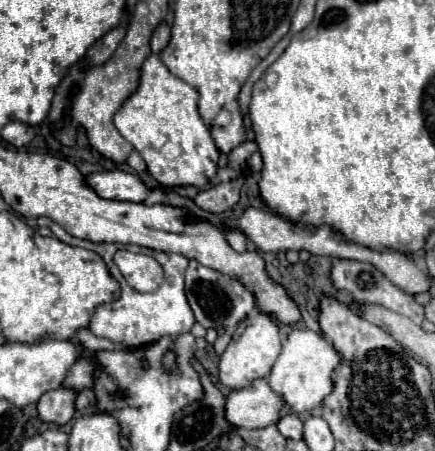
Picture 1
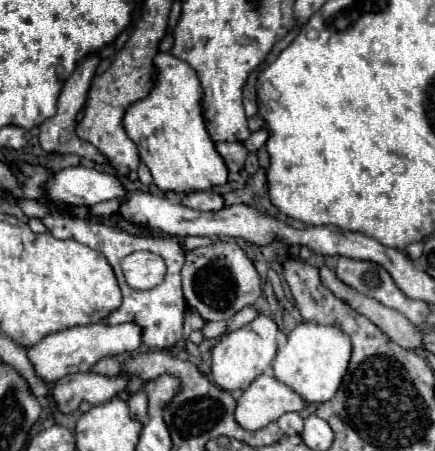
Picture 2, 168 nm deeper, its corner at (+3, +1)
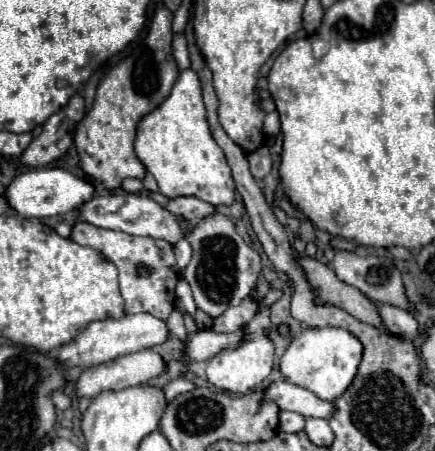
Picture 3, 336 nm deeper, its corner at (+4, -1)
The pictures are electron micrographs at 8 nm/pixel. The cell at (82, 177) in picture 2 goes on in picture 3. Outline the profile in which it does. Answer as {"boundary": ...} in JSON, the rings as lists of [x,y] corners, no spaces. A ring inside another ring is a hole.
{"boundary":[[[34,168],[22,172],[2,192],[8,206],[16,210],[22,218],[38,218],[38,220],[52,216],[66,216],[68,212],[74,212],[80,204],[84,204],[84,200],[90,200],[92,194],[94,194],[92,184],[63,168]]]}

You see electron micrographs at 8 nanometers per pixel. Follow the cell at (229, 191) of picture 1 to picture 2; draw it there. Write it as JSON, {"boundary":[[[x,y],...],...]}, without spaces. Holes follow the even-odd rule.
{"boundary":[[[205,190],[205,192],[189,192],[183,198],[183,204],[195,210],[221,210],[225,206],[225,200],[219,192]]]}

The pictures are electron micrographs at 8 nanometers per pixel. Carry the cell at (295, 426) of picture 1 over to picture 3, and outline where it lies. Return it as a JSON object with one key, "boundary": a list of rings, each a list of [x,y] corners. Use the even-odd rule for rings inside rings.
{"boundary":[[[280,412],[280,430],[282,432],[300,432],[304,428],[304,416],[298,412]]]}

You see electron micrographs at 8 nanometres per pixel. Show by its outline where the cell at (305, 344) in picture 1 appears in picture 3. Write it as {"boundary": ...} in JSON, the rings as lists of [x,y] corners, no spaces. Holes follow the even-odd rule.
{"boundary":[[[306,328],[292,338],[280,360],[280,372],[296,386],[302,386],[322,400],[336,400],[352,384],[362,360],[362,342],[344,328]]]}

